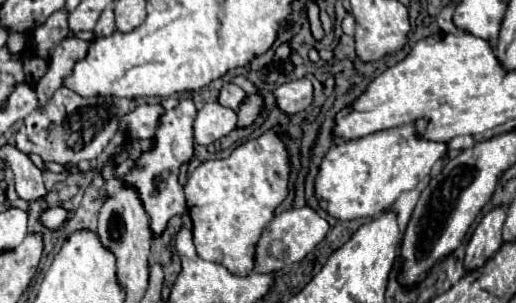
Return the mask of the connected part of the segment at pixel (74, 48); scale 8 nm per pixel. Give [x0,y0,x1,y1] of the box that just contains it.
[35,38,89,108]

